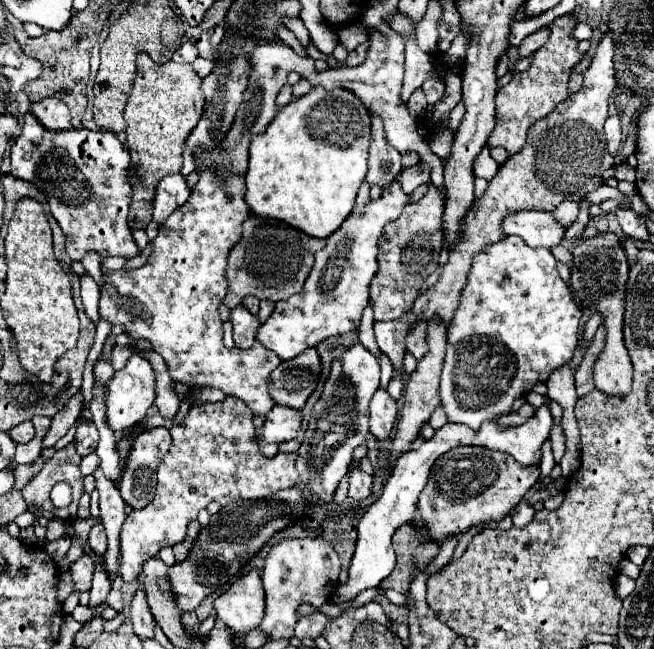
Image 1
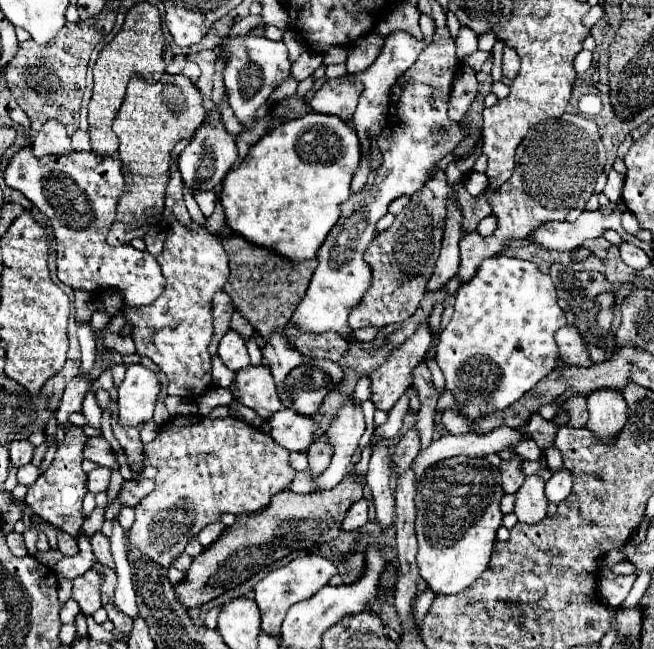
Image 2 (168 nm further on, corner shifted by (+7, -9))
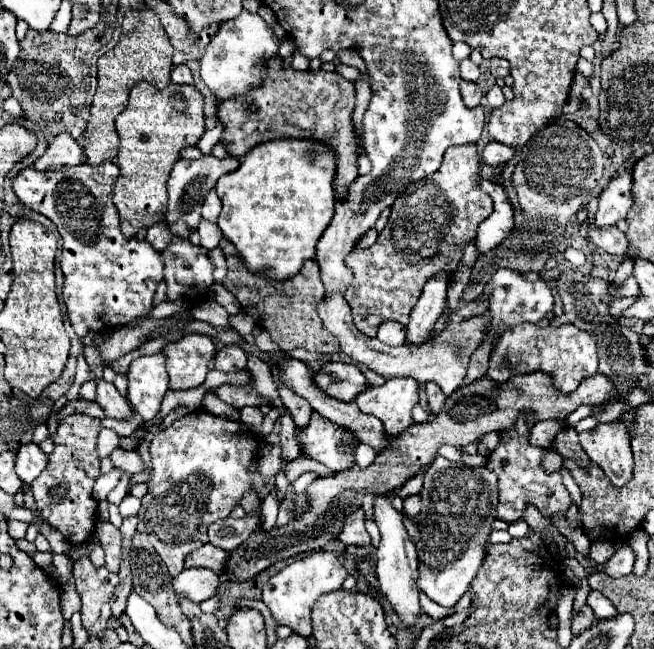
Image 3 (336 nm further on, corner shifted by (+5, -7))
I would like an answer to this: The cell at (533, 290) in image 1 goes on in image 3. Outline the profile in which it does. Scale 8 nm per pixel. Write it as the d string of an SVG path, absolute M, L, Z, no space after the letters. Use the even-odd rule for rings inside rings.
M498 269L492 275L492 281L486 285L484 293L490 295L488 313L492 313L492 329L488 331L488 335L492 333L494 341L500 337L500 333L506 327L520 325L520 323L538 323L540 319L550 315L554 309L554 297L552 297L552 291L548 289L546 281L542 281L542 279L526 281L518 271L510 271L510 269Z

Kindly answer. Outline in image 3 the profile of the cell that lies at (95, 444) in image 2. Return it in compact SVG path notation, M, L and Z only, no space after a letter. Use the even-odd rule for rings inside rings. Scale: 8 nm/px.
M116 449L112 451L110 459L114 461L114 467L126 471L126 473L140 473L146 469L144 461L140 459L138 451L124 451L124 449Z

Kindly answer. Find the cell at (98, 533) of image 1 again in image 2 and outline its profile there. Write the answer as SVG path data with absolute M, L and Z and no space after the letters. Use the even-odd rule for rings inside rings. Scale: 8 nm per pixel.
M94 533L90 537L90 543L92 543L92 551L96 555L96 561L106 565L106 567L114 567L114 561L110 555L110 539L104 537L102 533Z

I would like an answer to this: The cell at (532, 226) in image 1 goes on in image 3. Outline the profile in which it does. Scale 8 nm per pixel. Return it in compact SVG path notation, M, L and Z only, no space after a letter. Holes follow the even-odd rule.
M624 171L622 175L608 181L598 199L596 225L608 227L616 225L618 219L624 219L628 209L634 205L632 199L632 171Z

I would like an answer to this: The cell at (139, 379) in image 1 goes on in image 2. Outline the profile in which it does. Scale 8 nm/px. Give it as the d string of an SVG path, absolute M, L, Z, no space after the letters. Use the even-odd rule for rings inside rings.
M130 365L124 381L118 385L118 423L122 427L136 427L152 419L158 397L158 377L138 365Z

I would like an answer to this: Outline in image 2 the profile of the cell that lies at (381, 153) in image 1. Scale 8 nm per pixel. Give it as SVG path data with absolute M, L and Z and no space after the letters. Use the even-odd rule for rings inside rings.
M398 31L398 33L390 33L386 39L384 39L384 45L382 45L382 51L378 55L378 59L362 73L358 75L346 75L348 81L360 81L364 85L364 91L360 95L360 101L358 101L358 107L354 111L354 127L356 127L356 133L366 149L366 159L368 159L368 167L372 171L376 171L380 165L382 165L382 153L376 145L376 137L382 133L382 127L386 123L386 117L388 117L388 107L390 107L390 95L388 95L388 89L398 81L398 77L410 69L410 65L414 65L414 61L418 59L420 51L426 47L426 43L418 41L416 37L412 37L410 33L404 33L404 31Z

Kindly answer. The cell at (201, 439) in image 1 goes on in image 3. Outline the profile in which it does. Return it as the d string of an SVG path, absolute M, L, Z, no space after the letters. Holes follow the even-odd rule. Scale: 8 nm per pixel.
M204 409L200 413L190 413L182 419L176 419L170 427L156 433L150 441L150 457L152 457L152 471L148 479L148 493L142 497L140 507L140 523L138 531L154 533L164 543L164 559L170 563L170 575L180 575L186 567L186 557L208 543L208 525L218 519L226 519L230 511L240 503L242 495L250 489L254 475L246 469L256 451L252 451L252 433L242 425L234 423L224 417L216 417Z

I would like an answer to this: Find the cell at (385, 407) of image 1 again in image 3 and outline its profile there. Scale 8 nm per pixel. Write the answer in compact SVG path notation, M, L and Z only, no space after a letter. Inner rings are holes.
M376 495L376 507L374 507L374 521L380 529L382 541L376 551L376 575L380 581L380 589L386 595L386 599L392 603L396 615L400 617L404 627L414 627L418 617L420 617L420 605L418 605L418 557L416 557L416 547L408 539L408 533L404 531L402 523L402 513L398 513L388 495Z

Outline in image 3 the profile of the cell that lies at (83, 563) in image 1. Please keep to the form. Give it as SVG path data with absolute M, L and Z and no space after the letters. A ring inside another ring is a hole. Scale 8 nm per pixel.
M90 557L74 561L74 579L82 599L82 627L90 629L100 617L100 607L112 599L120 579L106 567L94 567Z

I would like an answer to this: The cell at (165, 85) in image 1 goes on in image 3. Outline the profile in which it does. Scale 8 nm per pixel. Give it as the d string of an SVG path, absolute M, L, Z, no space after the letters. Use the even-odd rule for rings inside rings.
M140 81L140 83L136 83L136 85L132 87L132 91L130 91L130 103L128 103L126 111L122 111L122 113L118 115L118 119L116 119L116 131L118 131L118 137L120 137L120 149L118 149L118 167L120 167L120 175L118 175L116 183L114 183L114 199L112 199L112 201L114 201L114 205L116 205L116 209L118 209L118 213L120 213L120 227L122 227L122 233L124 233L126 237L134 237L134 235L138 233L138 229L156 225L156 219L160 219L160 215L164 215L164 203L168 203L168 193L164 191L164 187L166 187L166 183L168 183L168 175L170 175L170 171L172 171L172 165L180 159L180 151L186 149L186 147L194 147L194 145L200 141L202 133L204 133L202 93L200 93L194 85L174 85L174 83L170 83L164 91L158 91L154 85L150 85L150 83L146 83L146 81Z

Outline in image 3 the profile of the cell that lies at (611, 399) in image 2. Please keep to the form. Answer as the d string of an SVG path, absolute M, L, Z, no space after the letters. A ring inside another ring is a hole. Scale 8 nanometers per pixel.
M600 423L594 431L580 433L580 445L614 487L624 487L632 479L634 461L630 437L622 423Z

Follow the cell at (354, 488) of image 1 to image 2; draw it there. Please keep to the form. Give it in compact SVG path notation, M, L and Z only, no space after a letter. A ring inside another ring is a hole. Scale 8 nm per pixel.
M362 497L354 505L350 505L350 509L346 511L342 527L346 531L352 531L352 529L360 529L366 521L368 521L368 501Z

